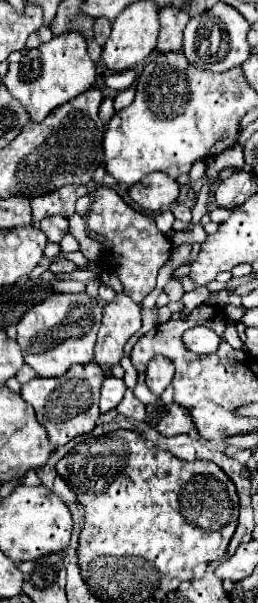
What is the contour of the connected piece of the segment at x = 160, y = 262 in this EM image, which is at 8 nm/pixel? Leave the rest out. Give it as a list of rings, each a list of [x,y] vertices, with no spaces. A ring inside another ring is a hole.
[[[106,186],[96,190],[90,212],[86,214],[86,222],[89,230],[106,236],[104,248],[106,248],[106,258],[110,258],[108,260],[110,270],[114,262],[114,272],[122,280],[126,294],[140,304],[154,290],[158,270],[166,264],[166,260],[172,254],[170,240],[156,228],[156,224],[148,216],[132,210],[112,188]]]

